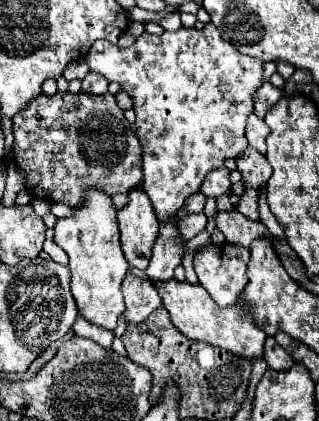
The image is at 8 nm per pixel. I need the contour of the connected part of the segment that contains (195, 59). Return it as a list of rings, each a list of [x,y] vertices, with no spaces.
[[[207,23],[203,29],[165,31],[159,37],[143,33],[127,49],[119,49],[101,39],[91,45],[85,61],[91,71],[119,83],[123,91],[133,97],[133,109],[137,113],[135,131],[143,147],[145,193],[161,221],[169,221],[169,215],[181,211],[185,199],[199,191],[199,185],[209,171],[223,167],[225,159],[237,157],[247,149],[245,125],[247,117],[253,113],[253,95],[263,83],[263,61],[239,55],[231,43],[221,39],[213,23]]]

